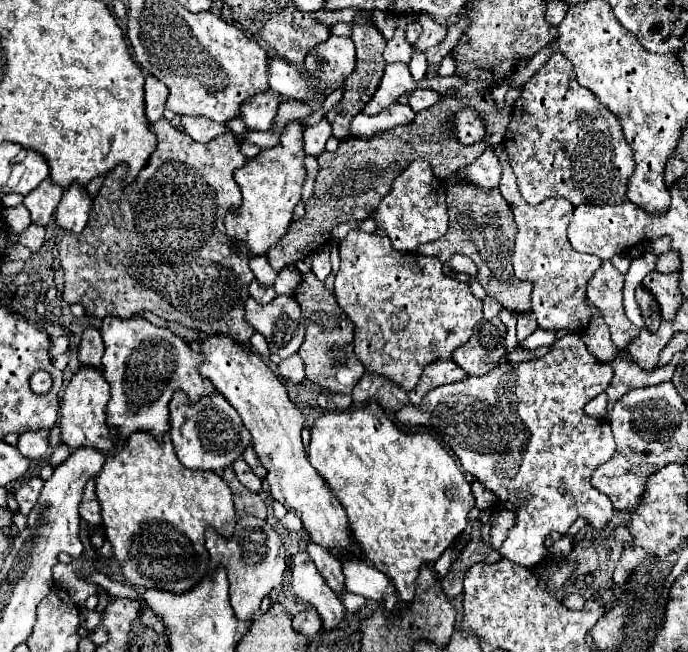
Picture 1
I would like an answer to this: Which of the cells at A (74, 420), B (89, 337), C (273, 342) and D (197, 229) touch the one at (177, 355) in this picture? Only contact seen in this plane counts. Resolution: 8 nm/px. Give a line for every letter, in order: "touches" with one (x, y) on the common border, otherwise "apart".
A: touches (109, 396)
B: touches (103, 346)
C: apart
D: touches (117, 316)

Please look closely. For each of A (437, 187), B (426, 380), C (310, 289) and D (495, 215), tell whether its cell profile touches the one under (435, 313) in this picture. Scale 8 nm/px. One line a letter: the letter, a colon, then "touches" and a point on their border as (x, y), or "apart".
A: touches (392, 244)
B: touches (423, 371)
C: touches (354, 330)
D: touches (430, 256)

